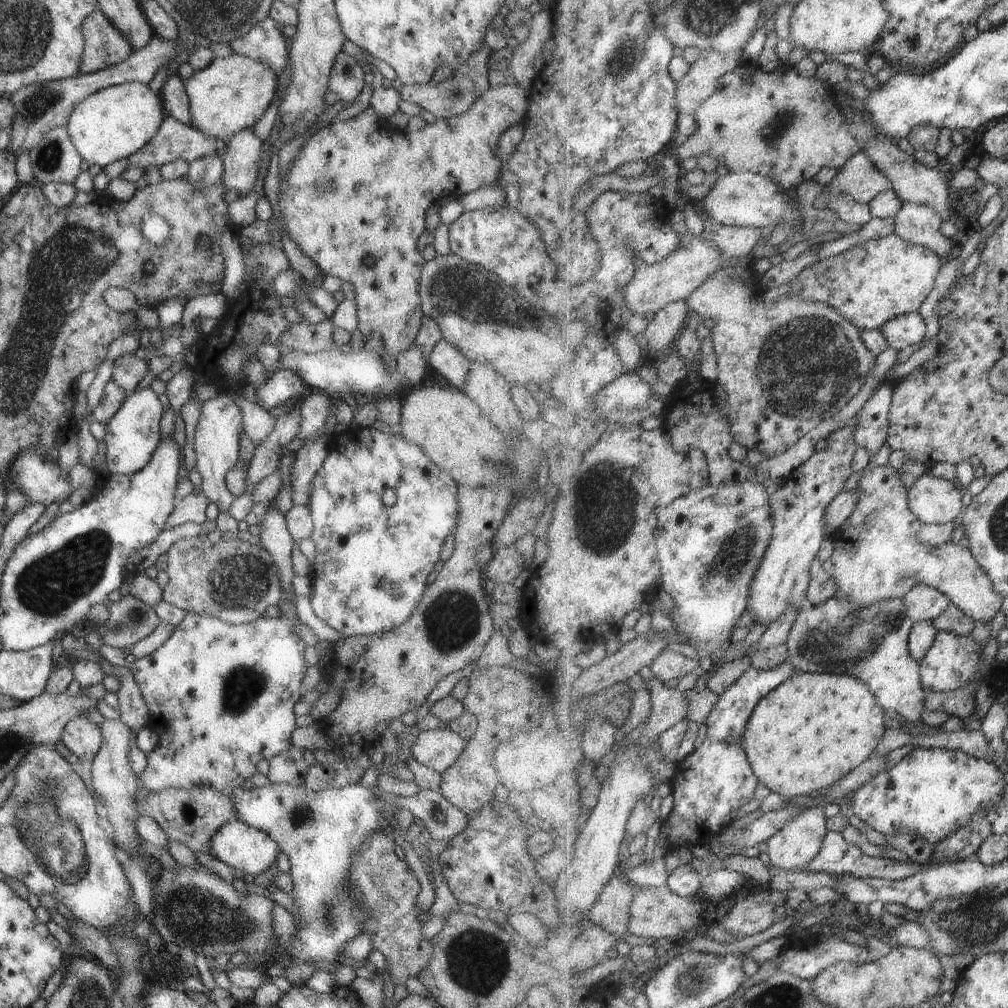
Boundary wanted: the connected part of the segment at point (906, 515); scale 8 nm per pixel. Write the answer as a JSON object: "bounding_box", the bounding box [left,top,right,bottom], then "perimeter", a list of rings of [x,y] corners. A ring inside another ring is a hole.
{"bounding_box":[829,468,1003,623],"perimeter":[[[866,468],[858,482],[861,498],[855,512],[844,523],[833,537],[834,553],[829,559],[833,565],[833,573],[829,576],[835,583],[834,597],[851,602],[855,608],[865,608],[877,602],[889,599],[905,599],[917,584],[927,584],[951,598],[952,603],[959,606],[972,620],[979,623],[992,622],[1003,606],[1003,596],[997,592],[991,578],[977,563],[969,547],[959,546],[956,540],[941,548],[931,548],[919,541],[917,532],[922,523],[909,508],[909,496],[897,471],[889,468]]]}

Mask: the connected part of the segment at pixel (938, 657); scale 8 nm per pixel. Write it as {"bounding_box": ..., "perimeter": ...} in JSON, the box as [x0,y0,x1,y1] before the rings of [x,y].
{"bounding_box":[921,631,984,693],"perimeter":[[[939,631],[936,643],[925,656],[921,664],[921,682],[925,691],[937,693],[957,691],[969,684],[969,680],[975,680],[979,674],[979,666],[983,662],[984,643],[977,643],[971,636],[955,636],[949,632]]]}

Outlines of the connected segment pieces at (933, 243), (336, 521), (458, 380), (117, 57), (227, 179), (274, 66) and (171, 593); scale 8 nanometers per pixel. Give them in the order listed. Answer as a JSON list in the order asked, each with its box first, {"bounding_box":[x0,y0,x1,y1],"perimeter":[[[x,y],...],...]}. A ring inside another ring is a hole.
[{"bounding_box":[894,203,953,264],"perimeter":[[[905,203],[894,220],[894,233],[900,238],[903,238],[903,240],[931,248],[937,256],[941,257],[942,264],[945,264],[952,258],[953,239],[941,234],[942,221],[941,216],[939,216],[931,206]]]},{"bounding_box":[307,427,458,638],"perimeter":[[[345,427],[341,434],[333,436],[327,457],[321,464],[321,468],[317,470],[317,474],[313,476],[307,503],[312,521],[310,540],[313,540],[316,549],[315,560],[310,564],[307,574],[313,586],[313,592],[309,594],[308,600],[315,616],[343,638],[357,635],[376,635],[392,630],[405,622],[409,618],[411,610],[417,606],[417,602],[426,588],[425,579],[439,560],[442,543],[455,530],[455,524],[457,524],[457,488],[458,483],[447,472],[437,468],[437,464],[433,464],[421,452],[419,446],[405,440],[397,430],[393,434],[383,434],[369,427],[357,428],[356,431]]]},{"bounding_box":[427,338,471,389],"perimeter":[[[439,338],[427,361],[427,365],[447,380],[451,387],[462,389],[471,363],[457,348],[453,347],[453,344],[449,344],[445,338]]]},{"bounding_box":[79,9,134,73],"perimeter":[[[98,9],[85,16],[81,24],[84,48],[79,73],[91,73],[119,64],[134,51],[129,38],[121,34]]]},{"bounding_box":[222,128,262,198],"perimeter":[[[243,128],[226,141],[223,164],[222,184],[235,190],[238,198],[246,196],[253,188],[257,170],[257,160],[261,157],[262,141],[252,128]]]},{"bounding_box":[227,16,288,77],"perimeter":[[[267,16],[227,44],[237,55],[265,62],[279,77],[288,58],[288,42],[279,34],[277,25]]]},{"bounding_box":[161,537,283,624],"perimeter":[[[186,537],[175,540],[166,554],[168,566],[164,572],[169,581],[161,592],[161,599],[185,613],[207,614],[223,620],[225,624],[248,624],[251,620],[264,616],[268,606],[279,606],[283,600],[277,564],[271,559],[271,554],[260,546],[239,539],[228,542],[220,539],[216,544],[211,544],[207,539]]]}]

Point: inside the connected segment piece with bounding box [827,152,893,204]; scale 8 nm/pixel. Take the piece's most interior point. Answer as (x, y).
(860, 179)

